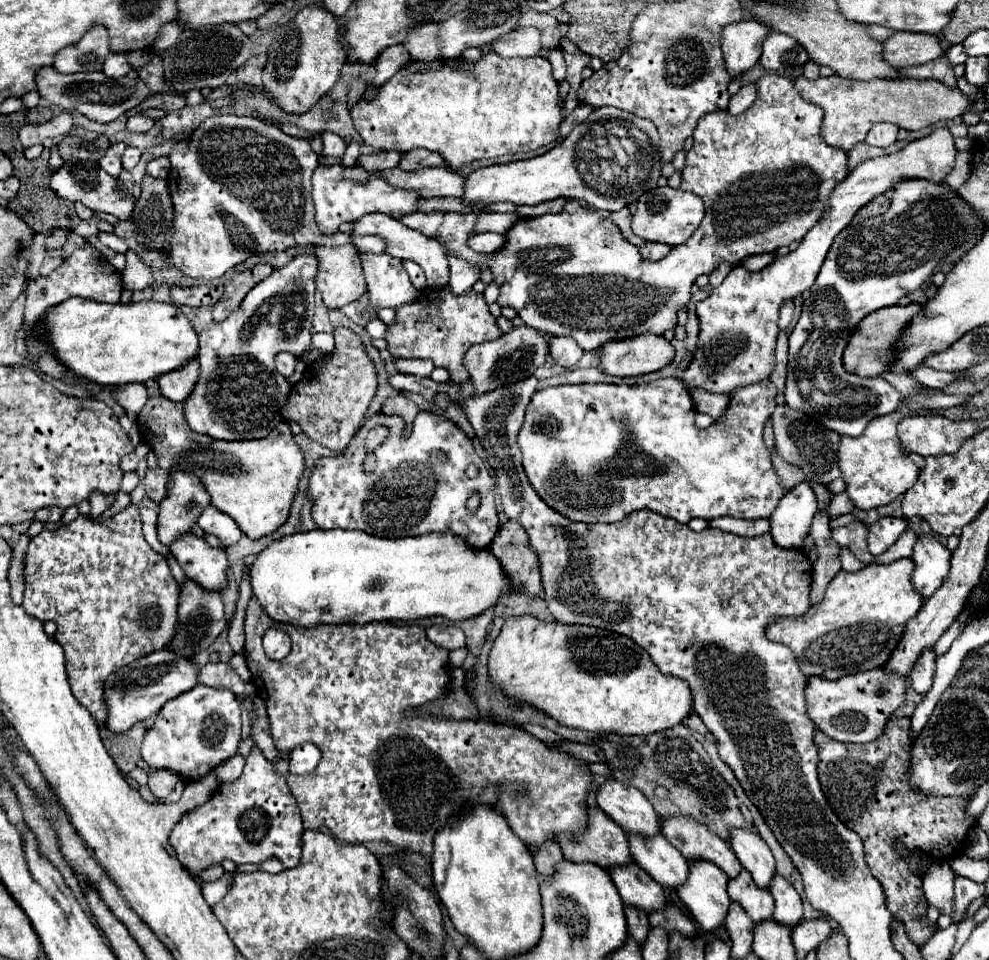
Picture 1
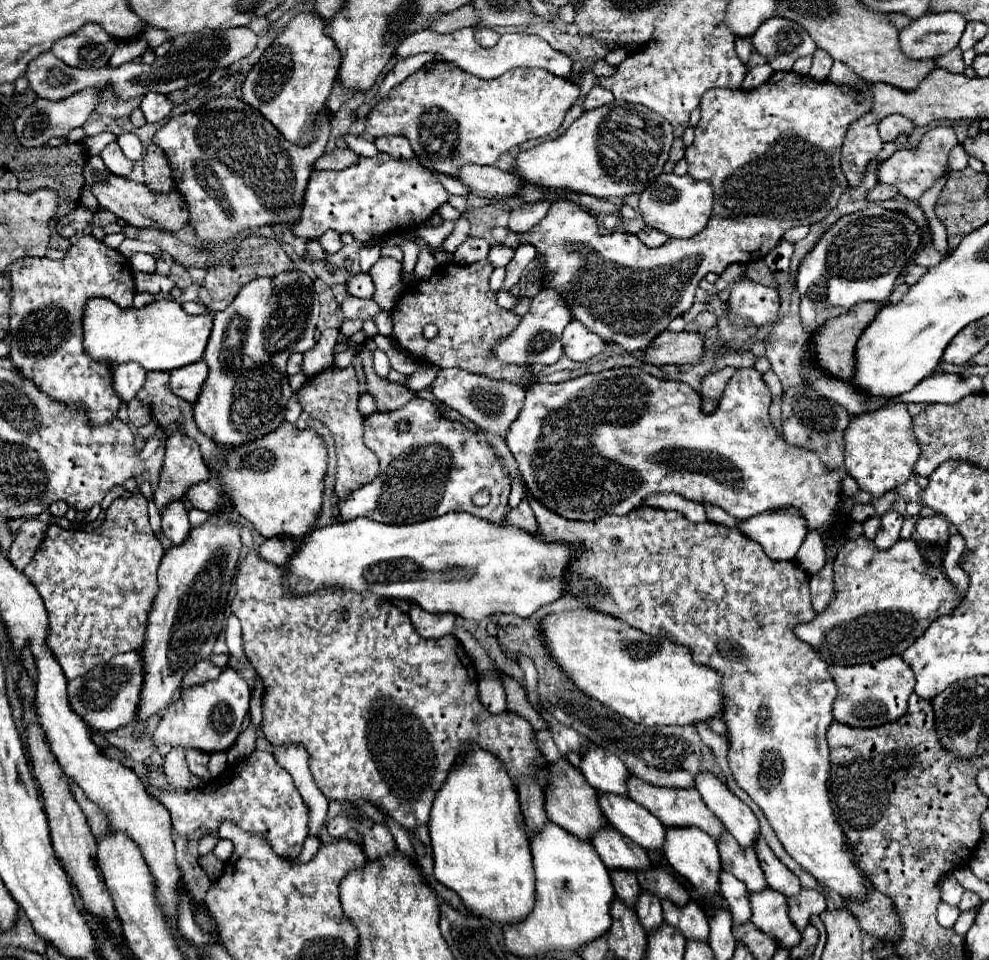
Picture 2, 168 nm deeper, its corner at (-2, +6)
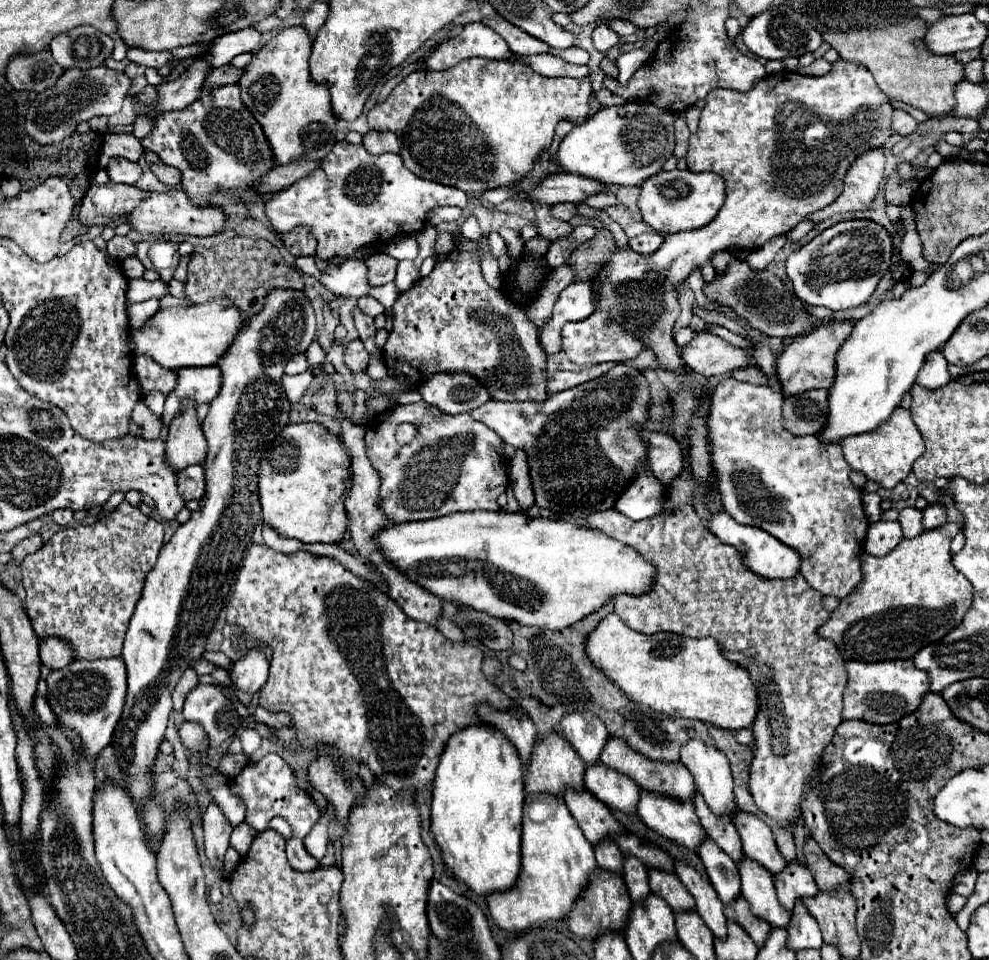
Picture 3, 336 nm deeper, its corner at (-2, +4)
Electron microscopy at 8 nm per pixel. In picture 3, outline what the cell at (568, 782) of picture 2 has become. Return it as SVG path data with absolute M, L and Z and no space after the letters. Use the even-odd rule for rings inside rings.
M561 731L557 733L547 733L545 737L539 737L531 761L529 761L529 771L525 775L525 791L527 793L553 793L561 795L561 791L571 785L573 789L583 789L583 775L585 775L585 765L579 761L579 755L567 745L567 739L563 737Z

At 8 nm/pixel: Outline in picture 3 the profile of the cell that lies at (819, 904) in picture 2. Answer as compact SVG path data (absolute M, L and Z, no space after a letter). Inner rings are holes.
M789 861L783 867L783 873L773 875L773 883L777 889L779 901L787 911L791 911L795 899L805 897L805 895L817 895L819 891L813 881L811 871L799 861Z

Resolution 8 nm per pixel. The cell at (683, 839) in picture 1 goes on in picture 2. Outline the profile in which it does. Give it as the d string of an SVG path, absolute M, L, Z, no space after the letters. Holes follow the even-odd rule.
M629 779L629 797L643 805L645 809L649 809L665 827L699 827L701 831L705 831L707 835L711 835L713 839L719 839L725 833L723 823L719 823L719 819L707 809L707 805L703 803L701 795L697 789L665 789L665 787L651 787L639 779Z

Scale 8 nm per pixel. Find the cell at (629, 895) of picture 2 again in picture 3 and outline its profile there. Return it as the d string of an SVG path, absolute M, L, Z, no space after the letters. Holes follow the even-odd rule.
M603 841L603 845L593 845L597 865L615 873L621 873L623 869L623 853L619 853L619 847L615 841Z

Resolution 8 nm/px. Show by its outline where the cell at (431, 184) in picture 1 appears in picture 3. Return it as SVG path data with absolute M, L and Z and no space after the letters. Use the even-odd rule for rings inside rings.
M557 173L543 179L535 193L527 195L527 199L537 199L553 205L565 201L583 203L587 197L597 195L603 189L605 185L599 185L599 181L587 181L587 177L579 177L573 173Z

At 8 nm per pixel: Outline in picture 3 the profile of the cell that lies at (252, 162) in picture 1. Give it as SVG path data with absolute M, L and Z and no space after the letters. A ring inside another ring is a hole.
M153 85L137 93L139 107L153 117L153 133L143 139L145 149L157 153L165 165L181 171L181 183L195 205L211 205L209 197L215 193L239 199L255 197L253 191L247 191L249 181L259 179L275 167L263 129L247 111L239 93L239 85L221 85L203 93L185 109L163 113L157 111L157 89Z

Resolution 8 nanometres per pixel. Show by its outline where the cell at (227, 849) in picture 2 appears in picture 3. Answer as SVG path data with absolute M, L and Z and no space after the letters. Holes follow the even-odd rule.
M229 847L223 859L223 877L229 877L229 873L239 865L239 861L241 861L241 855L233 847Z

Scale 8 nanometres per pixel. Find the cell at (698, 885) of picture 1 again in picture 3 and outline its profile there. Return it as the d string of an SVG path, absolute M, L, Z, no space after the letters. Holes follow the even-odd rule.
M641 789L637 813L647 827L691 851L697 851L707 837L693 805L675 805L671 797L655 797L655 793L643 793Z

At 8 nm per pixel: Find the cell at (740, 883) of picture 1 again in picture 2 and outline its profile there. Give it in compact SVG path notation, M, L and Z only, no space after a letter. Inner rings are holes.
M725 833L717 841L717 845L723 871L733 873L739 881L743 881L749 893L759 893L767 889L763 869L759 867L759 859L753 849L743 849L739 843L735 843L735 839L729 833Z

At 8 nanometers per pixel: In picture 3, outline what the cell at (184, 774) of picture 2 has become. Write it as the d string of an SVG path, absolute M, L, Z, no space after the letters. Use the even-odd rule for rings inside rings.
M185 721L179 727L179 735L181 735L183 745L189 749L189 755L193 755L195 751L199 753L199 751L209 747L209 741L207 741L207 735L203 733L203 727L195 725L193 721Z

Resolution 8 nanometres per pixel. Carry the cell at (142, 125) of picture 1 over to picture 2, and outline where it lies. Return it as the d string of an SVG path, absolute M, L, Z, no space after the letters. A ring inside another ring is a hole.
M147 93L141 101L141 111L145 115L145 119L149 123L155 123L155 121L161 121L165 119L169 113L171 113L171 103L167 101L165 95L159 95L159 93Z

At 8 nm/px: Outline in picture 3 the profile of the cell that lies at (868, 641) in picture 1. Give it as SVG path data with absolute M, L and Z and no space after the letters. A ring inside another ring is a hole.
M953 521L913 539L903 539L885 557L863 553L861 585L841 601L819 635L835 641L847 661L867 663L913 659L919 649L941 641L963 621L973 601L973 585L951 565L949 543L959 531L961 523Z

